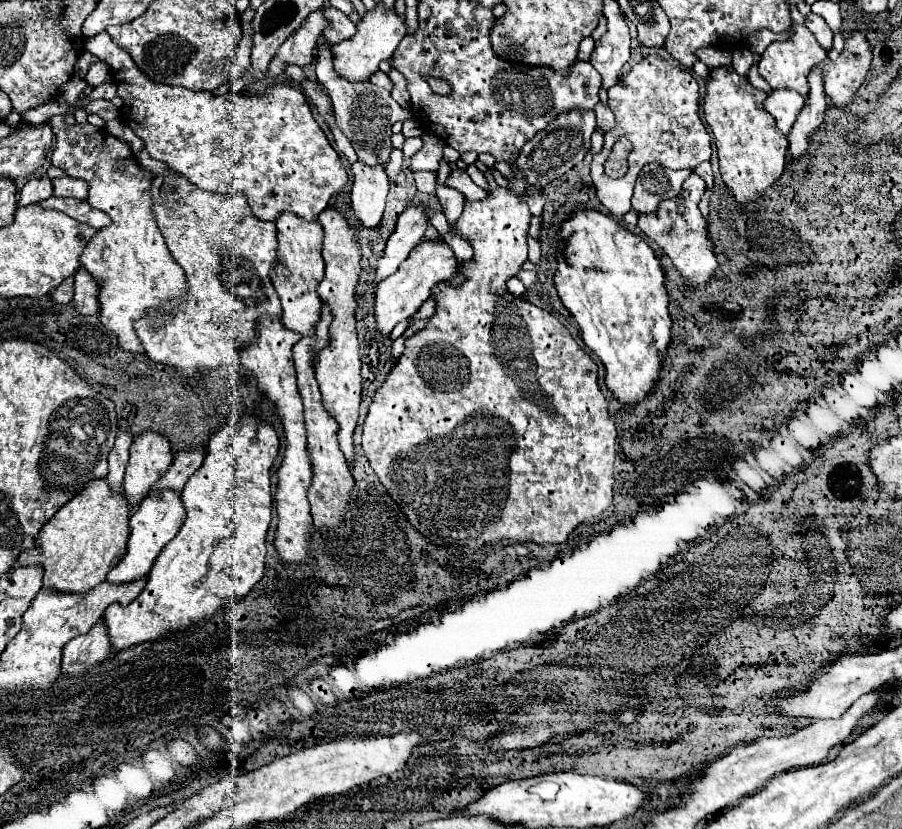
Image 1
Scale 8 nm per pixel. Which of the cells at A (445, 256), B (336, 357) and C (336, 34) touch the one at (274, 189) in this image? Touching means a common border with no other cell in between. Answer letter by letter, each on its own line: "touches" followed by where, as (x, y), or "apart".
A: apart
B: touches (322, 211)
C: apart

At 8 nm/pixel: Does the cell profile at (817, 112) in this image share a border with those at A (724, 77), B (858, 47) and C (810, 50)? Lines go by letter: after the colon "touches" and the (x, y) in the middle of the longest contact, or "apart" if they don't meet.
A: touches (788, 143)
B: touches (823, 84)
C: touches (808, 80)

